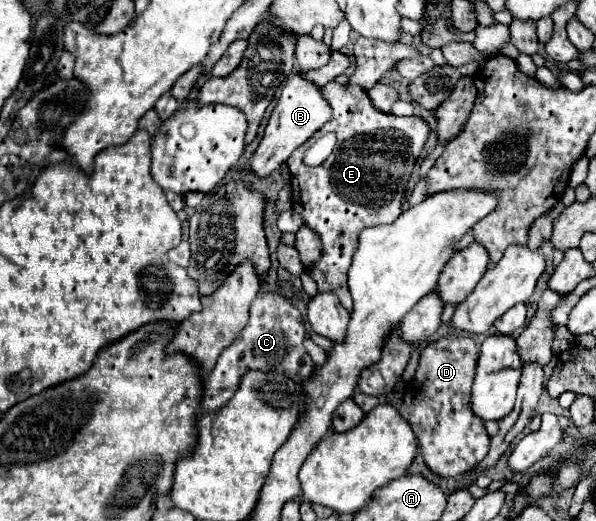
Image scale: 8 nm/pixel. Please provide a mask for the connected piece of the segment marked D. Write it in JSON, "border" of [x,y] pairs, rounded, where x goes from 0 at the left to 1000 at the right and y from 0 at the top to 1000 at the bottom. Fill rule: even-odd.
{"border":[[[789,643],[738,647],[708,670],[698,720],[674,766],[671,797],[691,816],[715,893],[742,916],[768,916],[792,904],[819,869],[822,835],[789,777],[799,697],[802,670]]]}

